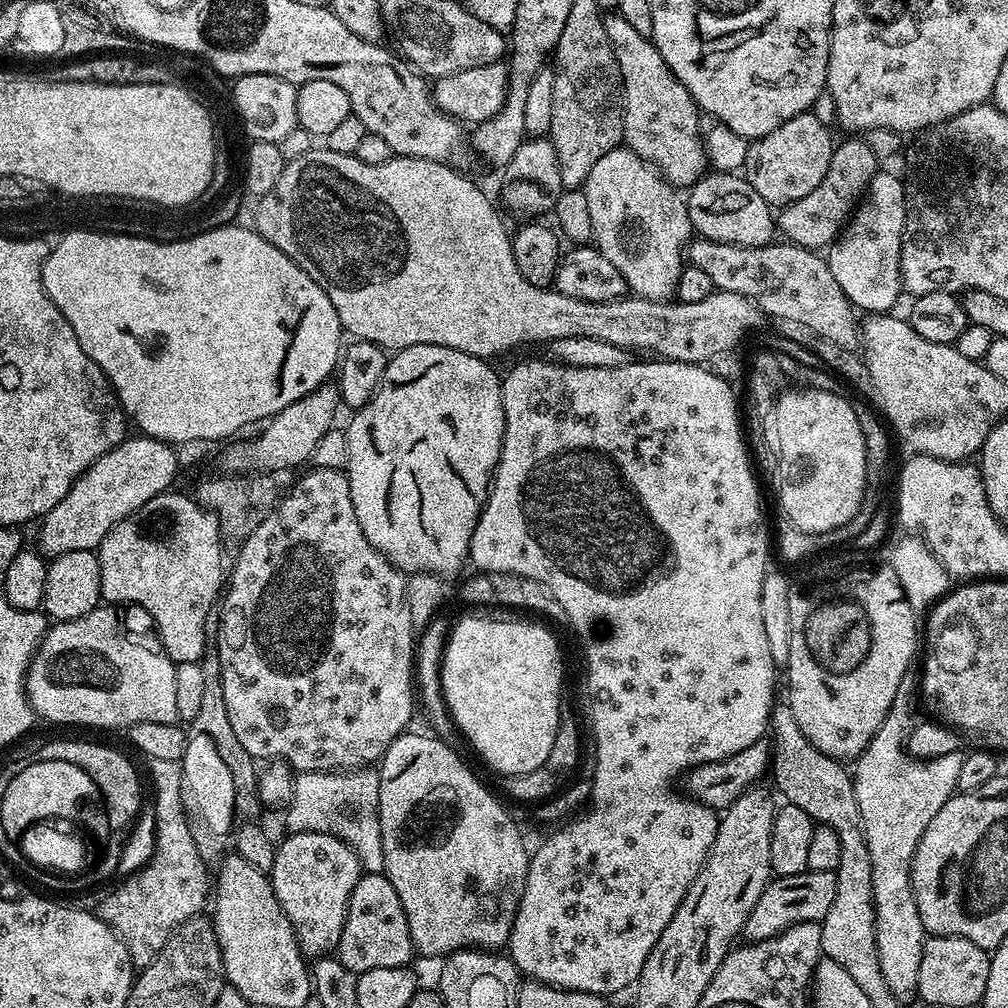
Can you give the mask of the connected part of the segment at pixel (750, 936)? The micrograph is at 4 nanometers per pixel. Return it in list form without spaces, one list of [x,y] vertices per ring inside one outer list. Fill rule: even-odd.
[[[803,872],[793,876],[776,876],[764,888],[754,910],[744,923],[743,939],[748,942],[763,942],[779,936],[796,924],[820,924],[830,914],[836,894],[835,872]]]

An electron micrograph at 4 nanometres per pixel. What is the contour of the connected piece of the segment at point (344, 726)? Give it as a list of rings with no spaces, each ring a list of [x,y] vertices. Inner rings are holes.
[[[316,466],[313,469],[293,486],[292,493],[285,500],[283,497],[273,507],[258,530],[254,530],[254,534],[250,534],[235,553],[236,565],[233,568],[231,565],[230,579],[218,608],[220,629],[216,632],[214,645],[214,651],[220,656],[221,684],[225,694],[223,715],[230,718],[238,742],[242,742],[252,757],[268,756],[264,758],[283,762],[297,773],[356,770],[361,766],[375,765],[397,736],[411,725],[408,723],[412,720],[412,698],[414,702],[414,625],[406,599],[405,573],[394,567],[379,550],[372,548],[366,534],[362,534],[358,514],[354,514],[347,475],[338,468]]]

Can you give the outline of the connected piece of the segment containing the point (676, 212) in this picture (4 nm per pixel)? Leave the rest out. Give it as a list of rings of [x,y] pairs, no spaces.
[[[627,146],[598,158],[583,189],[586,206],[606,211],[609,222],[595,217],[592,240],[595,247],[622,274],[629,289],[644,300],[671,301],[686,267],[686,249],[694,233],[685,197],[637,152]]]

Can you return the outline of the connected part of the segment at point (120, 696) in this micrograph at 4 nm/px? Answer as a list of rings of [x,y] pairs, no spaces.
[[[101,606],[82,618],[53,623],[45,631],[24,677],[24,691],[28,693],[28,702],[37,717],[45,716],[56,724],[89,724],[92,728],[126,728],[142,722],[177,723],[178,701],[174,695],[176,664],[159,647],[135,644],[124,633],[116,612],[119,611]]]

